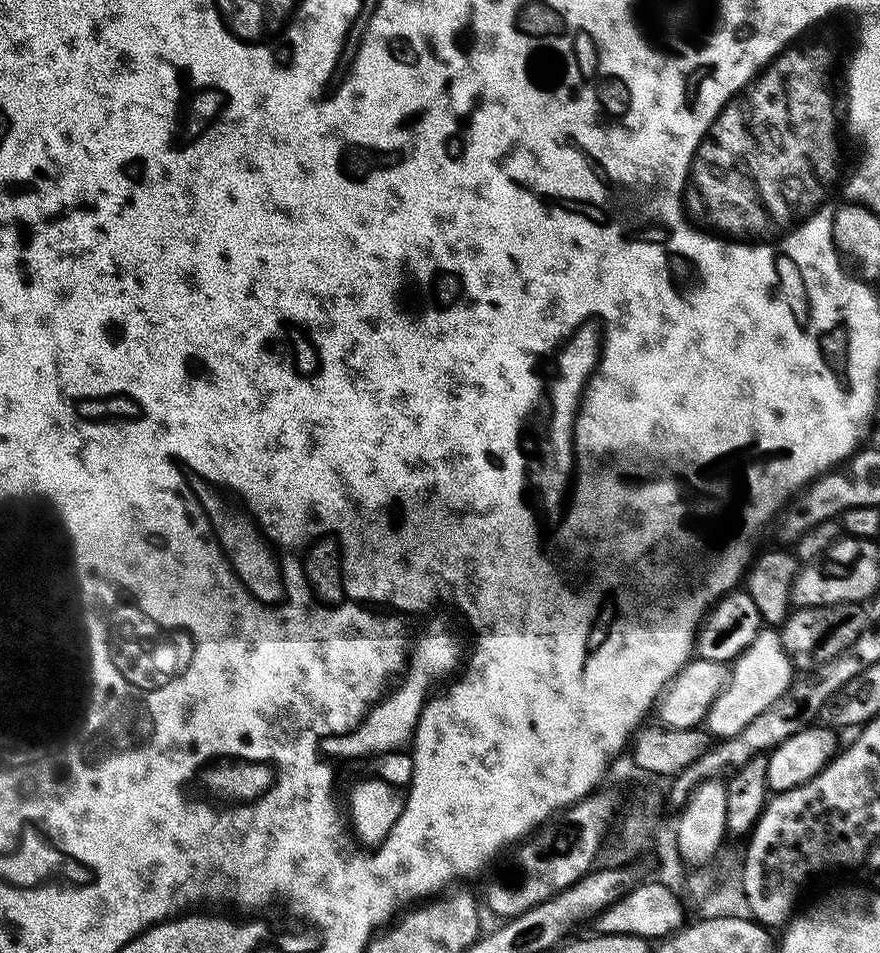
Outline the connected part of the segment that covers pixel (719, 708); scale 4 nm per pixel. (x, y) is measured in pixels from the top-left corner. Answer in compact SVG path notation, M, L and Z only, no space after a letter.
M761 627L756 638L744 652L731 661L728 680L724 684L724 689L714 698L710 706L703 727L709 737L716 740L725 740L750 726L766 706L774 706L782 694L792 685L794 679L794 669L781 644L779 631L775 627Z

